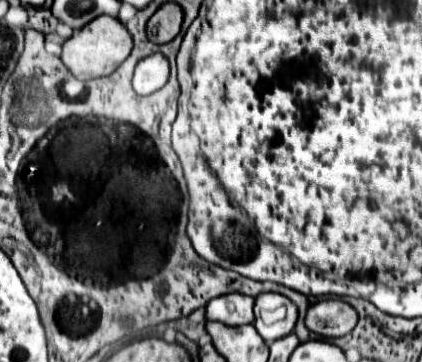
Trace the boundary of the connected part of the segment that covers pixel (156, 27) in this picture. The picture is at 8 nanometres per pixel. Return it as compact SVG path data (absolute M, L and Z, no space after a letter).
M164 3L146 25L146 35L152 43L162 45L172 41L182 25L182 9L176 3Z

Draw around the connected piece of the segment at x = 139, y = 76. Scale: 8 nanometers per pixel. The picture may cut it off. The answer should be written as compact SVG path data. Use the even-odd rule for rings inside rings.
M154 53L144 57L136 65L132 87L138 95L150 95L160 87L164 87L164 83L168 81L168 75L170 75L168 59L162 53Z

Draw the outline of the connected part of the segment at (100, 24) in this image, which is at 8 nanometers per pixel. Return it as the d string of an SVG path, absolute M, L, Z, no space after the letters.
M102 15L90 21L86 27L74 31L74 35L64 41L60 59L76 79L88 81L88 79L110 75L130 55L130 51L132 51L132 39L128 29L118 19L110 19Z

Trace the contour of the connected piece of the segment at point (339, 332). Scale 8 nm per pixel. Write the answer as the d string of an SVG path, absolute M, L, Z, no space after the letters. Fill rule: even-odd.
M324 299L308 307L304 323L316 335L332 339L350 333L358 323L358 315L340 299Z

